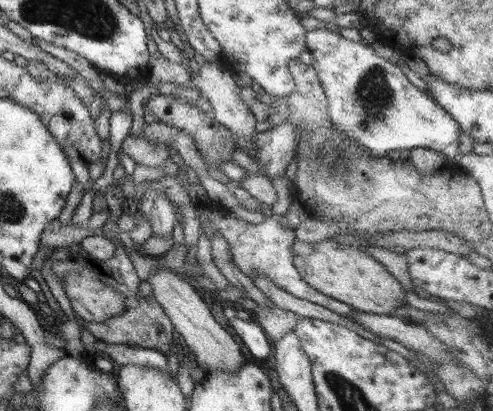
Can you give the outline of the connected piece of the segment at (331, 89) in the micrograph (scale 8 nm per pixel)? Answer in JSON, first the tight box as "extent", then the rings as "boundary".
{"extent":[307,27,461,160],"boundary":[[[327,27],[307,31],[307,50],[313,58],[312,66],[327,94],[327,111],[333,125],[345,136],[365,148],[367,153],[377,157],[390,157],[393,150],[413,148],[430,149],[445,154],[450,160],[460,155],[458,136],[461,135],[459,124],[428,93],[420,91],[402,73],[399,66],[378,56],[369,43],[346,40],[336,31]]]}

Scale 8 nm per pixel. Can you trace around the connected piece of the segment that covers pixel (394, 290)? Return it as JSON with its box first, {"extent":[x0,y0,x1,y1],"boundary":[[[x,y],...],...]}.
{"extent":[291,239,407,315],"boundary":[[[295,239],[291,248],[295,268],[306,284],[325,296],[334,298],[356,311],[388,315],[407,306],[406,290],[402,284],[371,254],[332,239],[305,243]]]}

